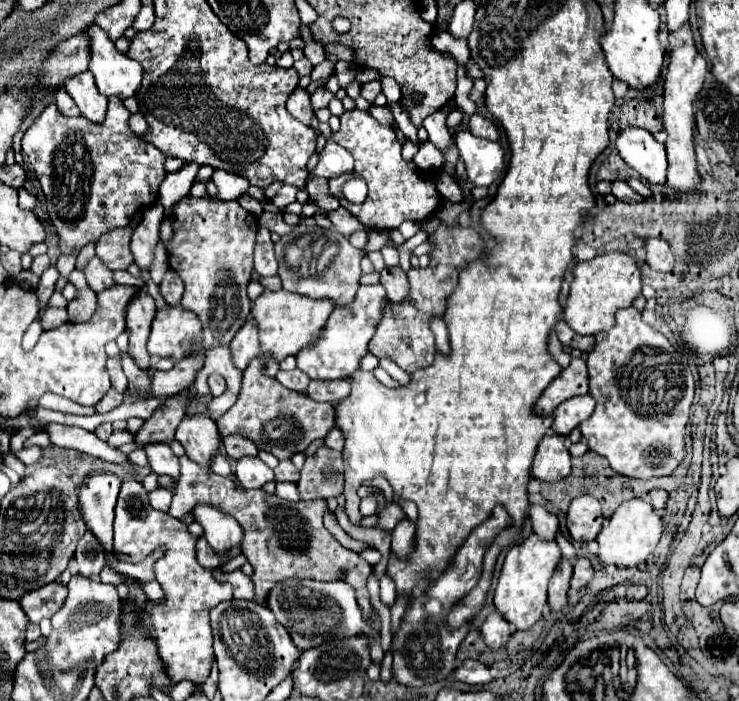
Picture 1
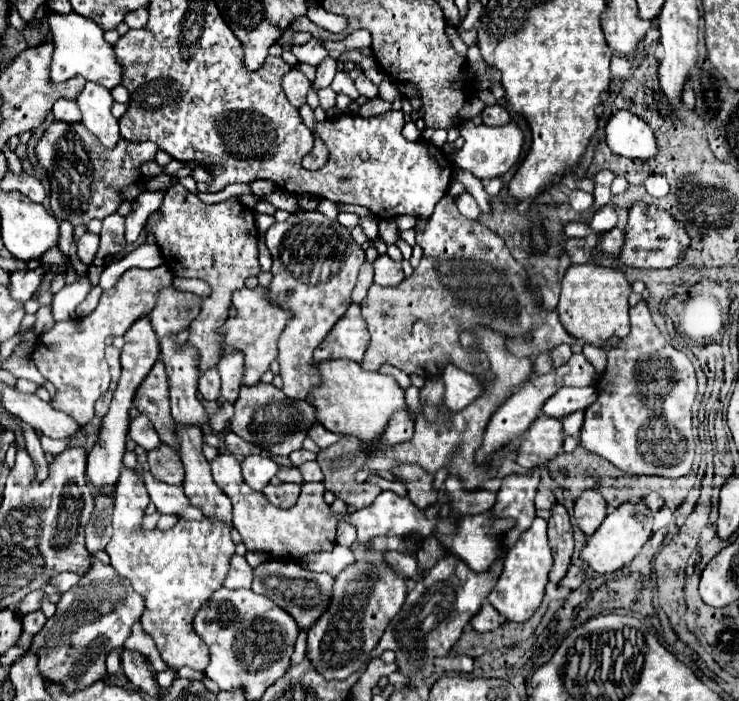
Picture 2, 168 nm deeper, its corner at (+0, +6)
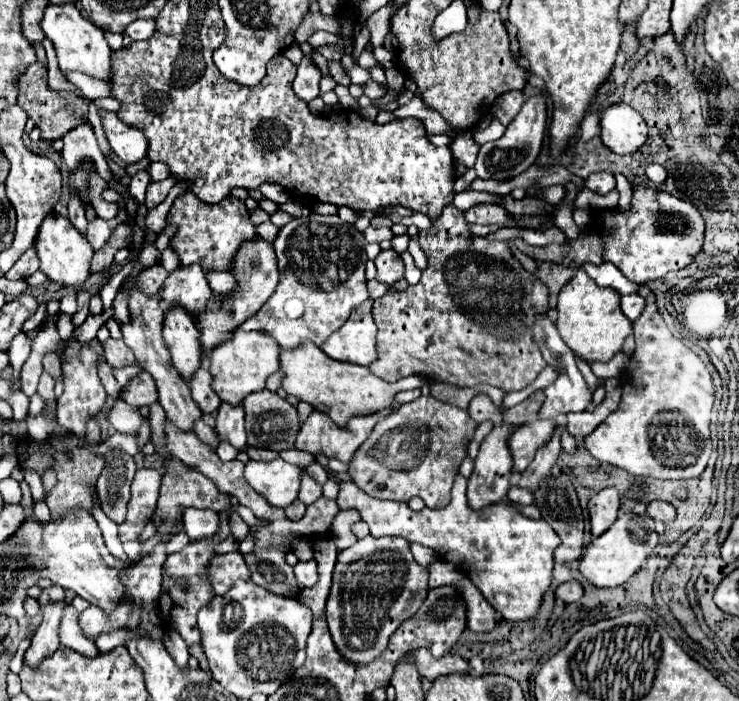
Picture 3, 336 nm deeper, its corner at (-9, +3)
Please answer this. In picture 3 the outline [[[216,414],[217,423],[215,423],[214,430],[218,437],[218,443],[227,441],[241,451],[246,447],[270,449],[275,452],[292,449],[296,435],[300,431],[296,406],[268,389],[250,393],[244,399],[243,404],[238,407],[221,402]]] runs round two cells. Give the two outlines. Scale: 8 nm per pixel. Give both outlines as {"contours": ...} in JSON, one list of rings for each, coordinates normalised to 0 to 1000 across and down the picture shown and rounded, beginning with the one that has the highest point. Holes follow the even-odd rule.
{"contours":[[[[356,555],[338,561],[330,569],[327,581],[334,638],[365,641],[372,645],[398,639],[401,621],[406,615],[406,602],[401,579],[391,575],[387,568]]],[[[299,573],[292,586],[294,603],[291,603],[291,618],[295,632],[307,629],[311,635],[323,642],[332,642],[333,616],[330,608],[330,583],[327,578],[315,581],[311,576]]]]}

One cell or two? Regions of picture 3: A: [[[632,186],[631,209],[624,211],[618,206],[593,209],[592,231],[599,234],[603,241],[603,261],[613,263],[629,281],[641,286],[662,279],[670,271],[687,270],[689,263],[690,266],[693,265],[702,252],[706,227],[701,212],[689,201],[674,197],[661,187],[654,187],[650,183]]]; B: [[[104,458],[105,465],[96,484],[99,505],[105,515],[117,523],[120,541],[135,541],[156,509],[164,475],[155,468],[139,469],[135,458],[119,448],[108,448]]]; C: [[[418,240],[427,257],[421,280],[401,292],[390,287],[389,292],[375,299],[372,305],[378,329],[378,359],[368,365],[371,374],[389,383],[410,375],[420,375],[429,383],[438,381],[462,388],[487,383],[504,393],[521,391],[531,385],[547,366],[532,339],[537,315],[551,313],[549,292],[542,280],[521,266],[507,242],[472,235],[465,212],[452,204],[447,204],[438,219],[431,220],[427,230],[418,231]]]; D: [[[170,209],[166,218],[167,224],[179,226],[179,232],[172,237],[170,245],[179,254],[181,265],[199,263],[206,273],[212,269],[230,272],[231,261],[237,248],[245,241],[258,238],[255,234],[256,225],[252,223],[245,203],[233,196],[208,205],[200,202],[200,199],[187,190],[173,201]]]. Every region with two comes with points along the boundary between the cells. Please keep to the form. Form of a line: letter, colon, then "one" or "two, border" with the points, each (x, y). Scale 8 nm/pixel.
A: one
B: two, border (138, 468), (134, 472), (130, 484), (125, 518), (118, 526)
C: one
D: one

